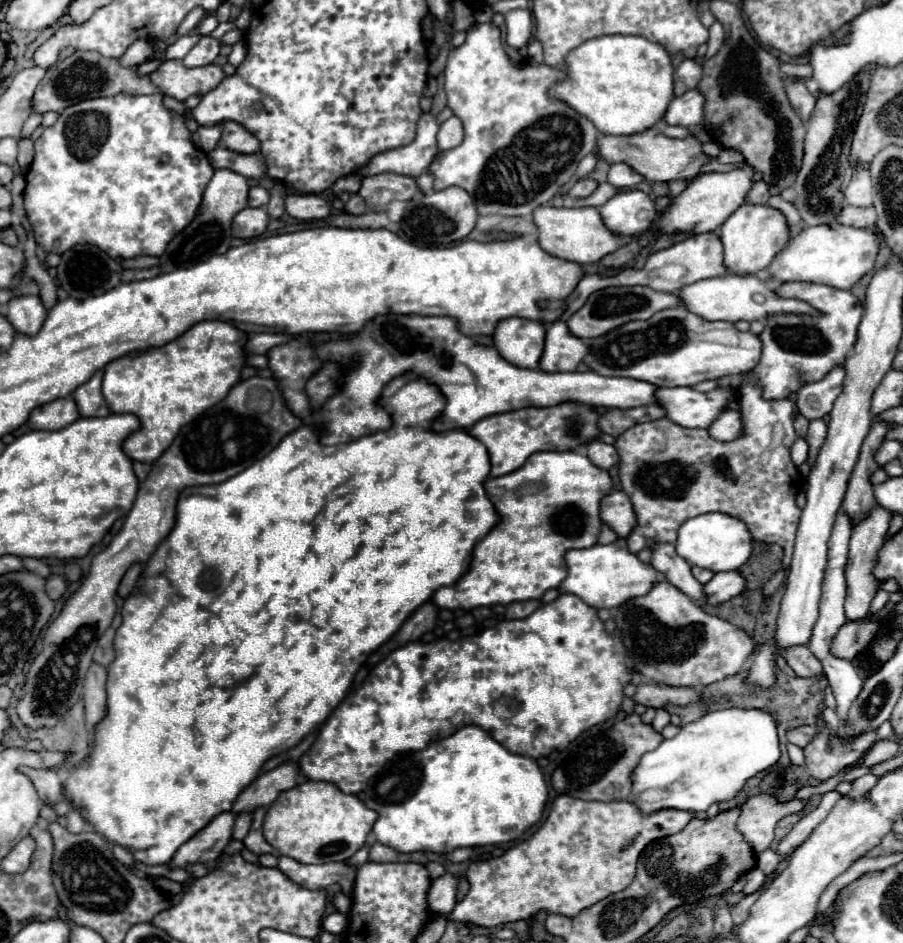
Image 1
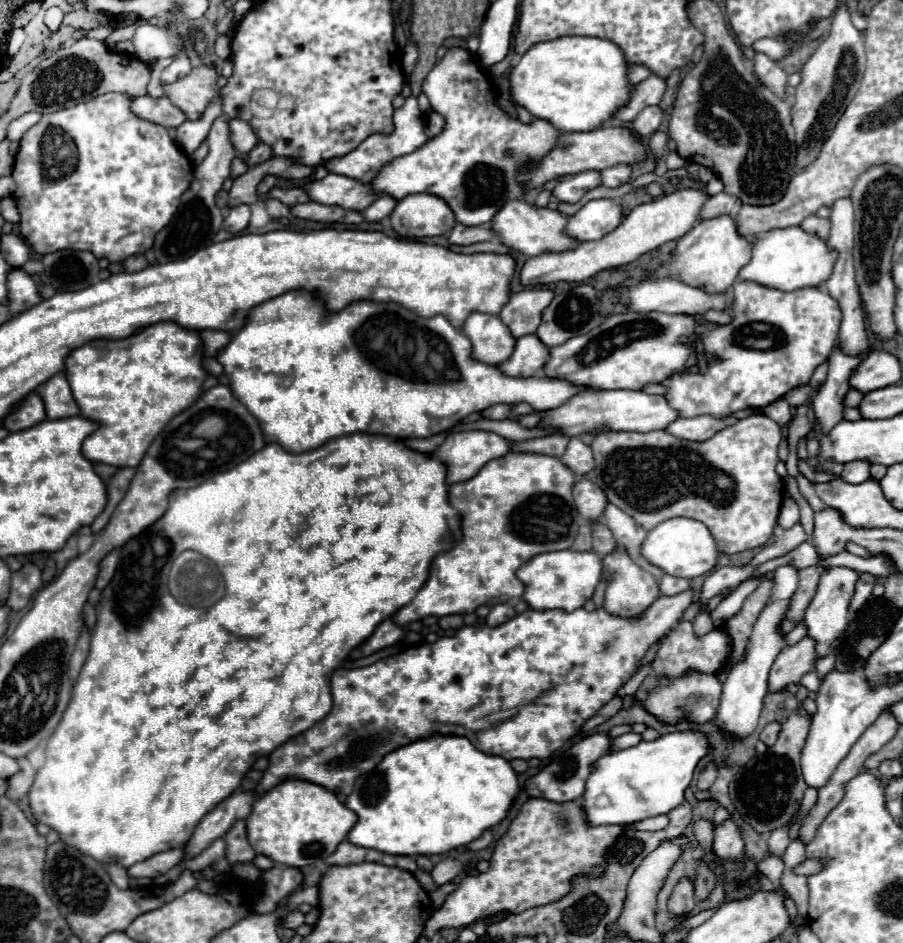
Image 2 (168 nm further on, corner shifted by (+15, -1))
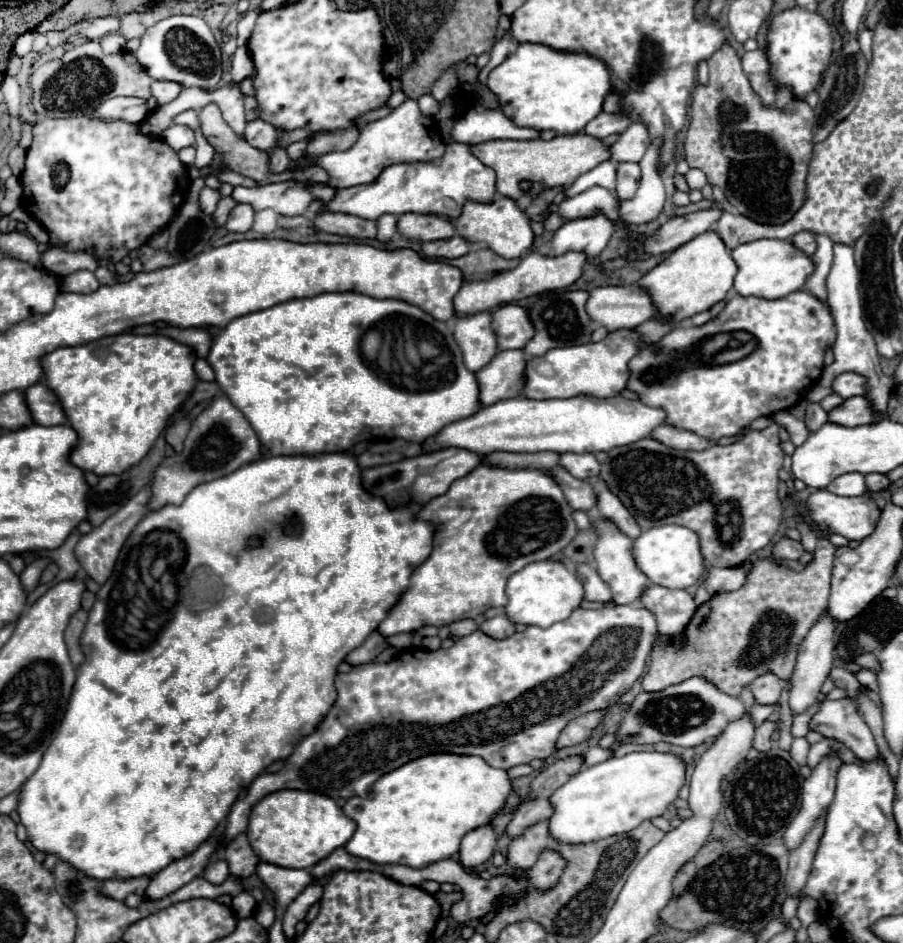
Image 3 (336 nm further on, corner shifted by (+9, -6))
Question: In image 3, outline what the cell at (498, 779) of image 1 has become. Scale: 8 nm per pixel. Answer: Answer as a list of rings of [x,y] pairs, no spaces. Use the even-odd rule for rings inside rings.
[[[428,754],[416,760],[410,760],[406,766],[384,774],[374,784],[372,798],[350,798],[344,804],[344,814],[356,818],[356,832],[344,846],[350,854],[366,858],[374,864],[404,864],[412,868],[422,868],[438,860],[454,856],[460,848],[460,840],[470,830],[486,826],[492,818],[504,808],[506,798],[512,792],[512,780],[506,770],[492,768],[478,756],[460,756],[460,754]]]

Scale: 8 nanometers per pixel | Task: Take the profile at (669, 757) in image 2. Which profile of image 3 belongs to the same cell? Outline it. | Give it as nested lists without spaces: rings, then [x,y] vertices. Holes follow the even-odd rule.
[[[632,752],[596,766],[586,766],[552,794],[554,814],[550,816],[550,834],[560,842],[586,844],[630,832],[646,820],[664,816],[684,784],[686,762],[674,752]]]

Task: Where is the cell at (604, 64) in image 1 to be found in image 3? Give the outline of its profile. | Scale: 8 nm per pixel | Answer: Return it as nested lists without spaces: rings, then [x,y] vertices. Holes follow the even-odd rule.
[[[520,44],[498,68],[494,68],[486,80],[488,88],[498,96],[502,112],[518,126],[536,130],[554,130],[558,134],[578,134],[582,126],[602,112],[602,104],[612,90],[610,68],[602,58],[594,58],[586,52],[564,52],[542,44]]]

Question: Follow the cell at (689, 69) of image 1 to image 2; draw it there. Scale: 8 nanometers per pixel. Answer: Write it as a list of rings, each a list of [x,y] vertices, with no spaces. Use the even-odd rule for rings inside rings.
[[[650,75],[646,81],[638,83],[632,91],[630,91],[630,99],[624,107],[620,107],[612,119],[614,121],[620,121],[620,123],[630,123],[644,107],[648,105],[658,105],[658,101],[662,99],[662,93],[666,89],[666,81],[656,77],[656,75]]]

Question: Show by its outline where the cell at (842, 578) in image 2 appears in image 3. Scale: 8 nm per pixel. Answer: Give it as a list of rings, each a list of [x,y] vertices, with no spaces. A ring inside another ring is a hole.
[[[828,612],[822,614],[822,618],[810,628],[810,632],[806,634],[806,638],[802,640],[800,648],[798,648],[798,662],[794,668],[794,674],[790,678],[792,682],[792,694],[790,694],[790,708],[794,714],[804,712],[806,708],[810,708],[820,694],[820,688],[824,684],[824,680],[828,678],[828,672],[832,668],[834,662],[834,650],[836,650],[836,626],[838,622],[834,622],[834,618],[830,618]]]

